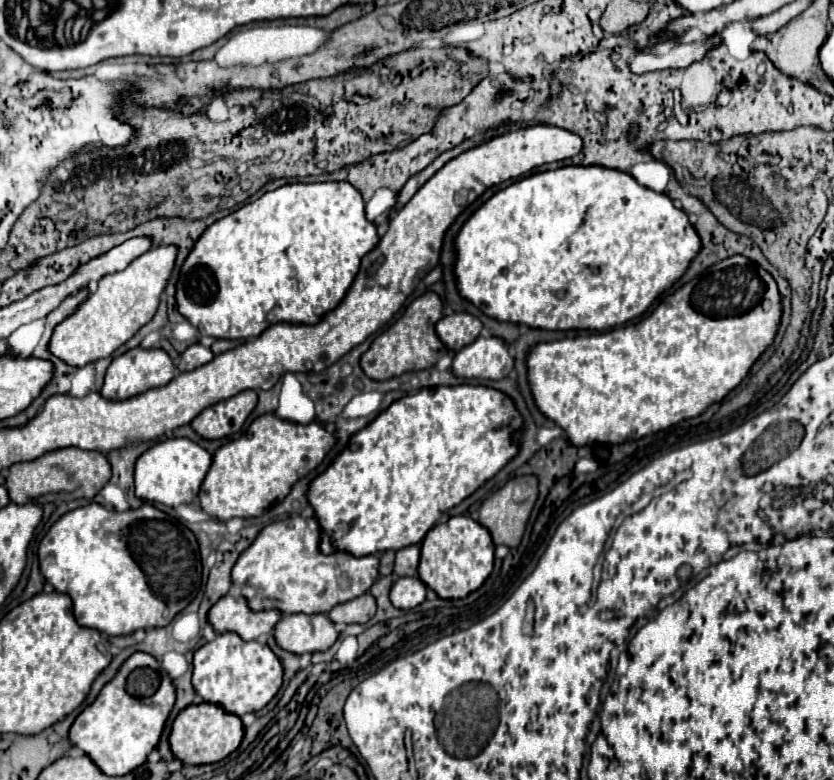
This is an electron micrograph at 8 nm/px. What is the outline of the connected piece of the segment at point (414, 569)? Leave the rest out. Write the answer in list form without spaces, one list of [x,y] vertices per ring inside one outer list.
[[[406,546],[396,552],[394,572],[398,576],[416,576],[418,574],[418,562],[420,562],[420,548],[418,546]]]

